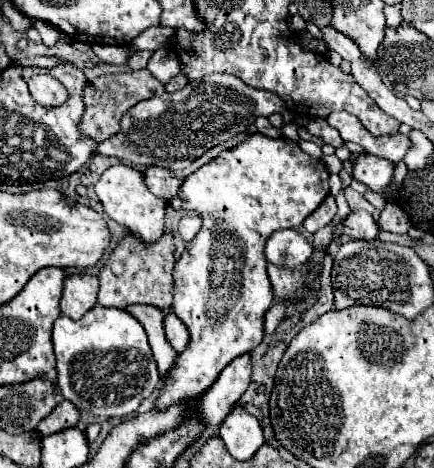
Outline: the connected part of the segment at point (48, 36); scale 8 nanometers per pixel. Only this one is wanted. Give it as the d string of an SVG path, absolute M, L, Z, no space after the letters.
M32 19L32 23L34 23L34 27L40 31L42 43L44 43L46 47L54 47L56 41L58 41L58 31L56 31L52 25L44 23L44 21L34 21L34 19Z

